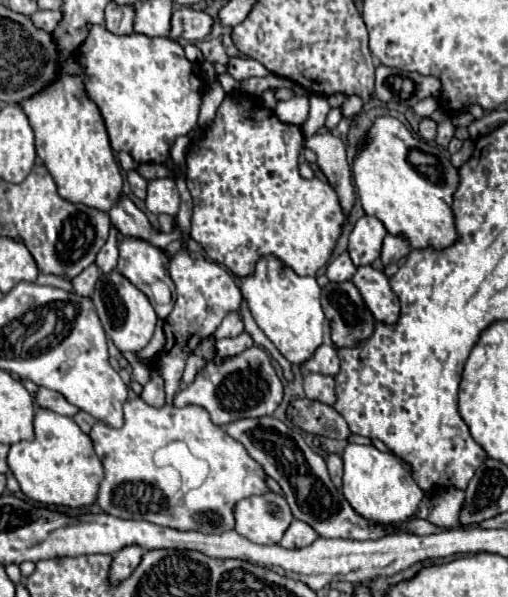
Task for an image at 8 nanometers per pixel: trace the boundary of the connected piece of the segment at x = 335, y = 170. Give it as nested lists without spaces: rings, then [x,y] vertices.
[[[317,133],[309,139],[305,139],[305,145],[311,151],[315,151],[317,163],[323,169],[329,183],[335,187],[335,191],[341,199],[343,211],[349,213],[353,207],[353,201],[355,201],[355,191],[351,185],[351,171],[347,165],[345,143],[331,133]]]

